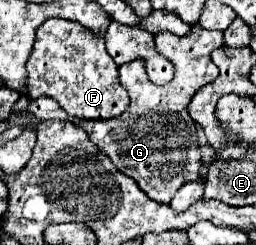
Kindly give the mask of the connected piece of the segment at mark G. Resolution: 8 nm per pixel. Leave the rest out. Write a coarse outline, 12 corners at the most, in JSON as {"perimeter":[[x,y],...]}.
{"perimeter":[[223,32],[155,34],[175,66],[153,84],[119,68],[131,98],[111,120],[75,118],[151,200],[199,178],[187,104],[219,76]]}

